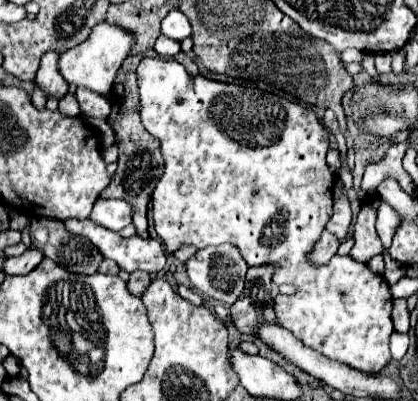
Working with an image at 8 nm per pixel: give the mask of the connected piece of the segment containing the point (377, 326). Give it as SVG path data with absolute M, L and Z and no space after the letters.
M143 58L137 68L141 120L149 134L161 142L165 170L151 202L155 232L169 252L183 244L197 248L229 242L239 248L249 266L273 264L275 284L293 284L297 292L275 298L275 316L283 328L293 332L305 346L323 356L343 362L365 374L379 374L389 362L389 338L393 334L391 294L387 282L373 274L367 264L353 258L331 258L325 266L311 266L305 256L321 238L333 212L333 186L337 174L325 162L329 132L317 114L301 104L275 94L235 84L189 76L177 60Z

